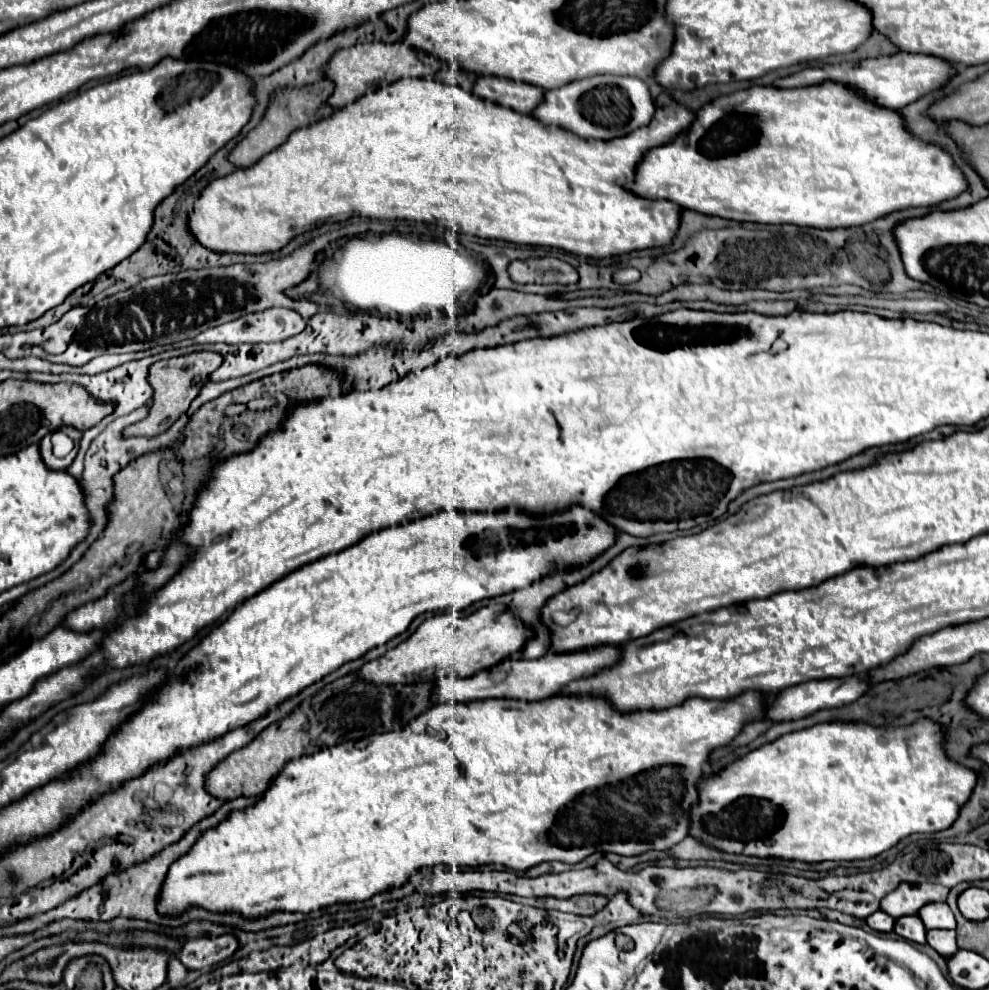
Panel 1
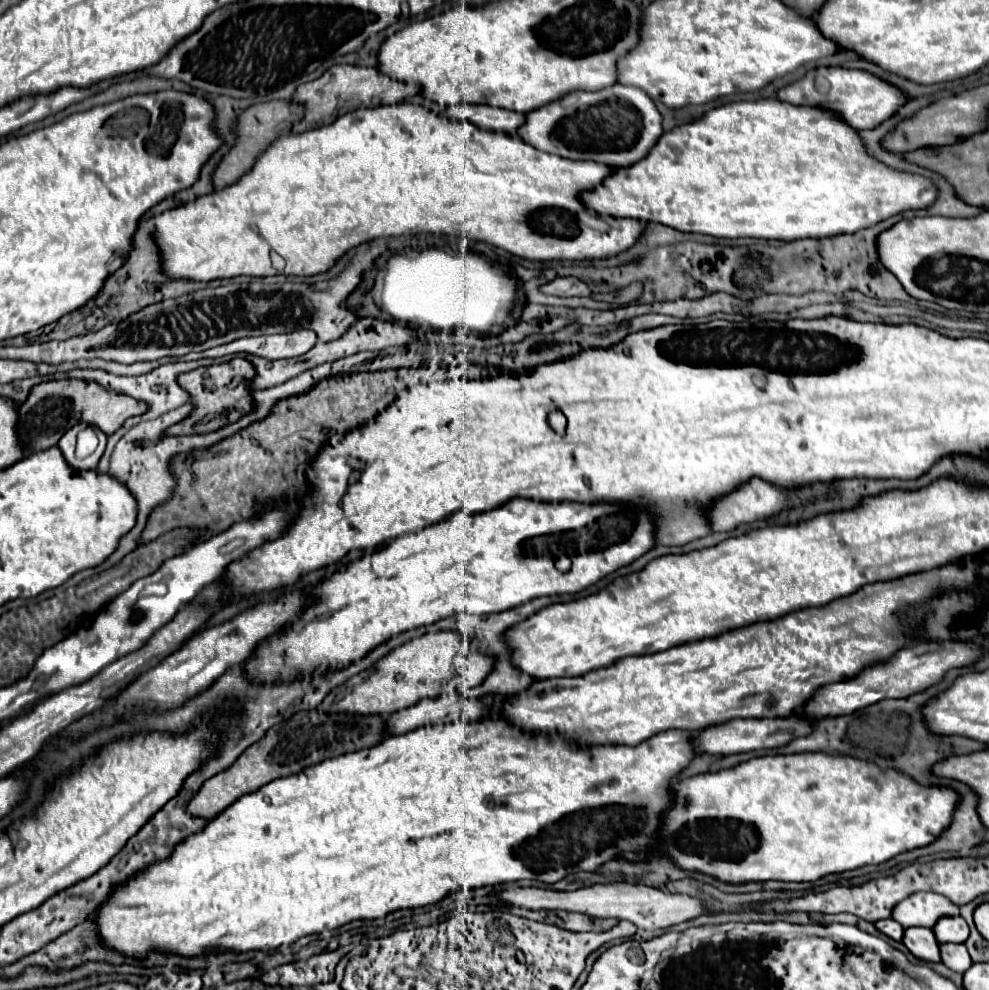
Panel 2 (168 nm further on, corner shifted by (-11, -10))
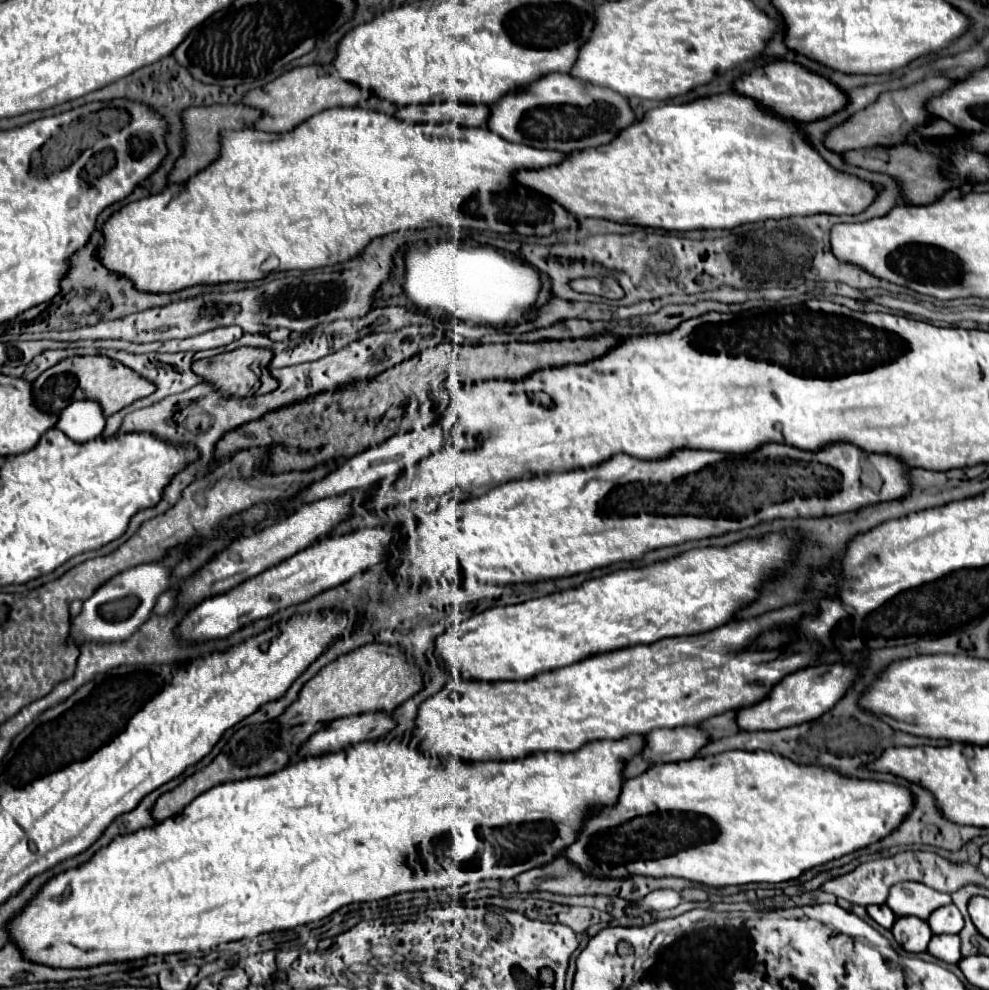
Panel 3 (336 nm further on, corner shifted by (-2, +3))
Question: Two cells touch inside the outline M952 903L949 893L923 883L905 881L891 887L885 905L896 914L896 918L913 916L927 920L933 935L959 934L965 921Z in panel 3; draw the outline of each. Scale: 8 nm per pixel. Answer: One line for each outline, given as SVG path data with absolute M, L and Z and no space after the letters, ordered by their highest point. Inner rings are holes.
M905 881L891 887L885 905L896 914L896 918L913 916L928 920L933 911L952 903L949 893L923 883Z
M950 904L940 907L930 914L927 920L933 935L959 934L964 928L963 915L956 905Z

